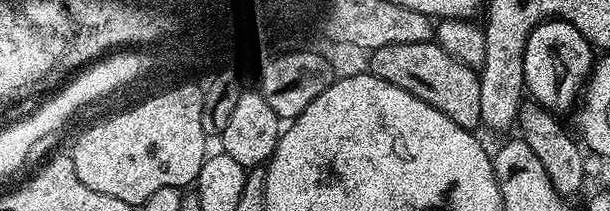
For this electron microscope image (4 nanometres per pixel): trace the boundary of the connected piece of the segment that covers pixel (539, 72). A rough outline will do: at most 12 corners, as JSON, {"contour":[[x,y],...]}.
{"contour":[[554,18],[529,33],[523,82],[560,113],[580,98],[591,44]]}

